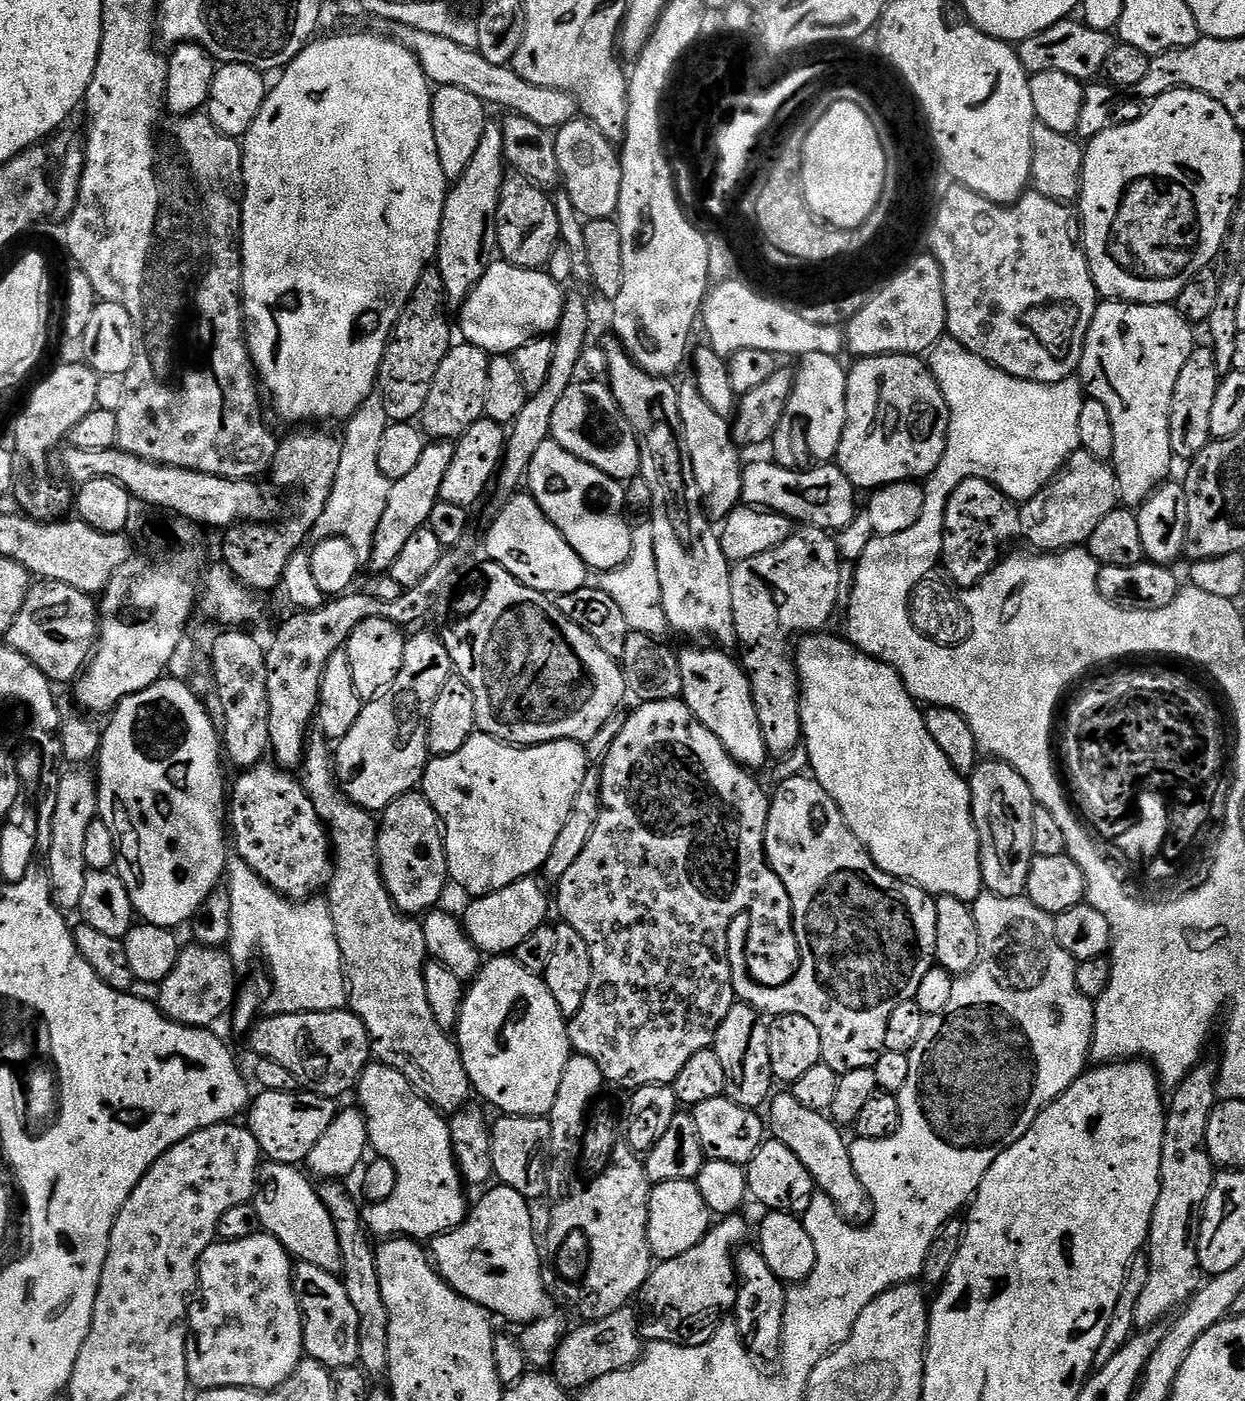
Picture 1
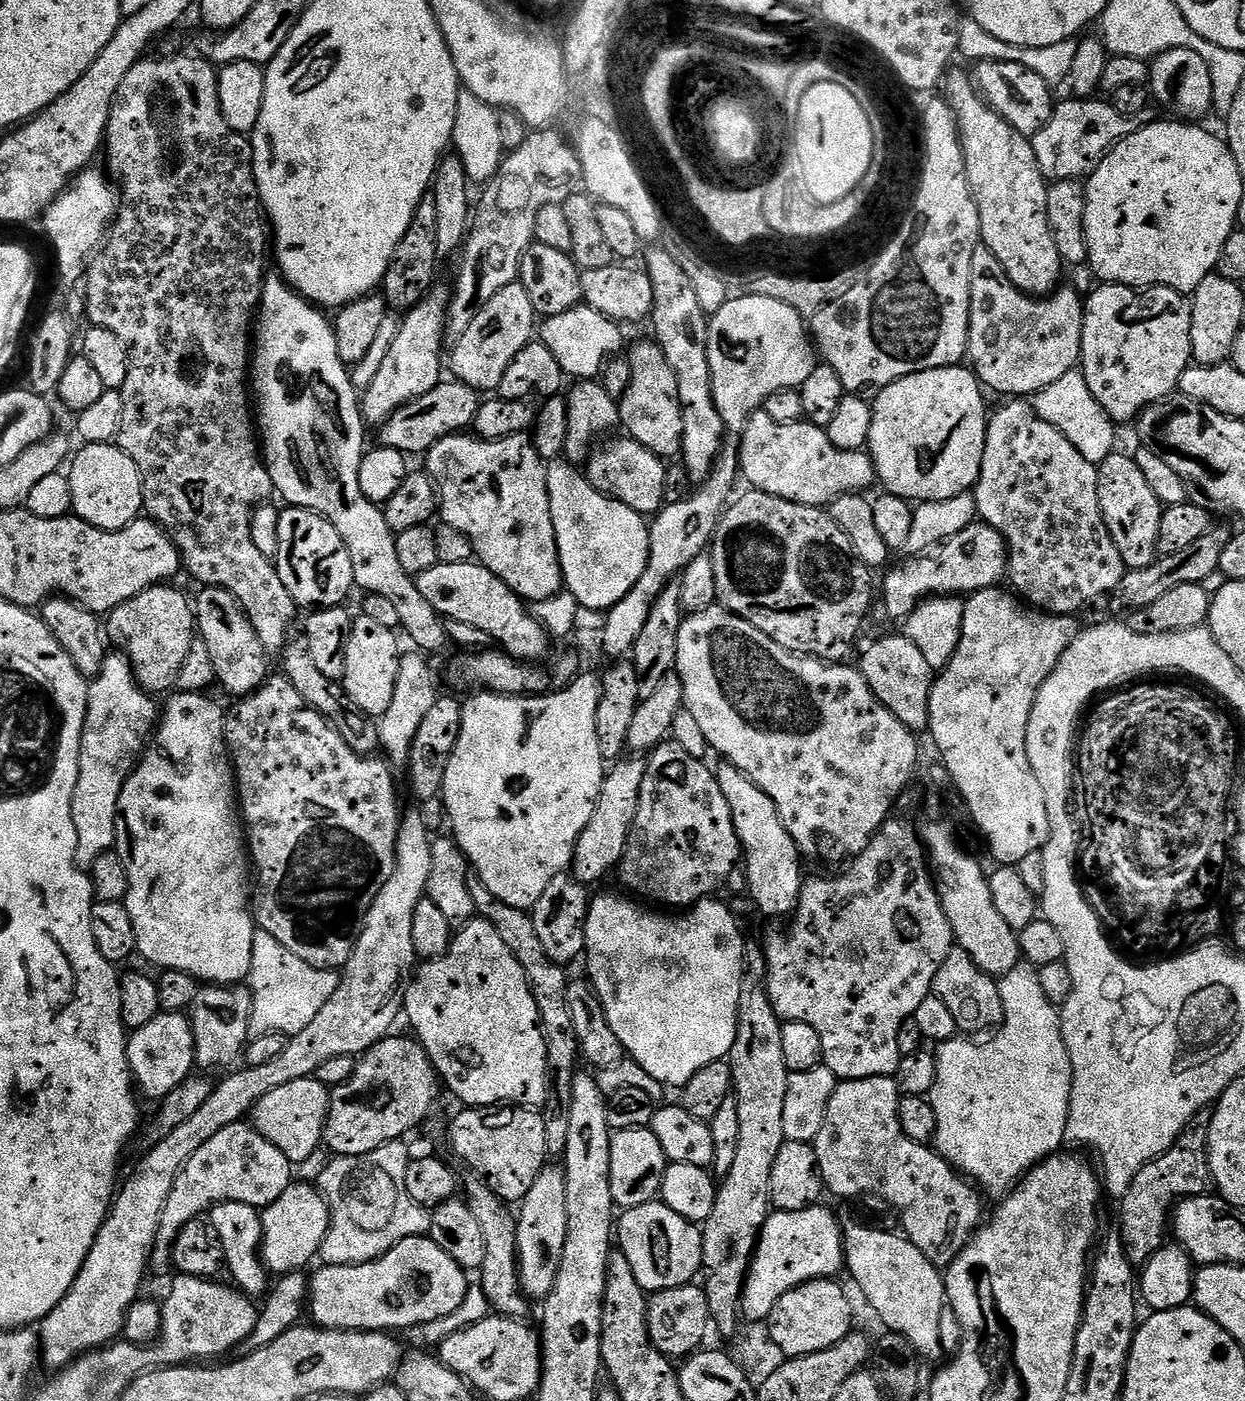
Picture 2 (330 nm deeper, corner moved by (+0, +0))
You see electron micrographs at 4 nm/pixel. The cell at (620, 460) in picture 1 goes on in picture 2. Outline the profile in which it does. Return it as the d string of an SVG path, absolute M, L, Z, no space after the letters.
M616 434L611 438L601 439L589 452L586 475L597 490L622 501L626 506L630 506L630 510L641 514L655 514L666 503L664 464L661 457L646 450L646 446L642 446L631 436Z

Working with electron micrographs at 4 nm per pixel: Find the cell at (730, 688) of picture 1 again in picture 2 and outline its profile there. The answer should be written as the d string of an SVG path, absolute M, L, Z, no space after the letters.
M727 762L715 765L714 771L722 798L726 798L726 806L730 806L734 830L742 849L742 872L744 868L748 875L748 892L753 902L760 907L764 916L791 917L800 901L800 848L794 838L790 838L774 802L766 798L766 794L762 794L762 790L758 790L750 778Z

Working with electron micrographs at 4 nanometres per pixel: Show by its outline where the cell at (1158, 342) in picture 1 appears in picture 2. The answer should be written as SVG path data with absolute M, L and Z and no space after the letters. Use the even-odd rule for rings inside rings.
M1101 283L1100 288L1093 290L1089 296L1084 300L1084 321L1082 322L1082 346L1080 347L1080 363L1078 365L1079 371L1084 373L1086 378L1086 386L1090 386L1090 394L1094 394L1094 398L1098 402L1098 406L1102 406L1102 410L1106 410L1106 414L1111 418L1112 423L1117 426L1123 424L1131 425L1136 417L1141 412L1145 412L1150 405L1159 404L1161 400L1167 400L1180 387L1180 379L1182 374L1193 363L1192 358L1192 343L1190 342L1190 322L1192 321L1192 305L1189 297L1183 292L1176 292L1173 288L1144 288L1144 324L1116 324L1116 318L1122 316L1122 312L1128 306L1128 292L1124 284L1124 290L1116 292L1116 284ZM1116 306L1122 306L1122 312L1116 314Z

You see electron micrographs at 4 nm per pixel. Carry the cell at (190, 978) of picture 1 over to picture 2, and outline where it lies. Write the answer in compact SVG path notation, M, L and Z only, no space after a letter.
M160 1012L154 1018L154 1022L146 1022L146 1026L135 1029L128 1036L128 1065L132 1071L135 1087L143 1095L145 1092L153 1102L164 1100L166 1094L170 1094L170 1090L174 1090L174 1086L182 1086L182 1082L188 1076L193 1075L194 1069L197 1067L191 1019L182 1012Z

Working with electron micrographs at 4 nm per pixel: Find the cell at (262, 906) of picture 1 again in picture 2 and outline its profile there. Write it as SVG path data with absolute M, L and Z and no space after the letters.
M258 930L254 934L246 984L253 996L253 1014L249 1026L251 1035L281 1032L290 1037L306 1030L306 1026L314 1022L318 1010L330 1002L330 994L334 994L340 985L340 972L330 968L315 968L302 962L302 958L298 958L298 954L290 954L290 950L286 950L278 938Z

